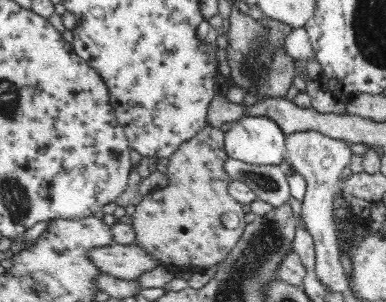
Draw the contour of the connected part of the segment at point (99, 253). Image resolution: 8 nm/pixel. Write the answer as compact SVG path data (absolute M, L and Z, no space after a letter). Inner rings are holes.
M111 245L92 247L87 250L87 257L98 270L122 280L137 280L147 270L162 265L160 260L147 250L132 245Z

